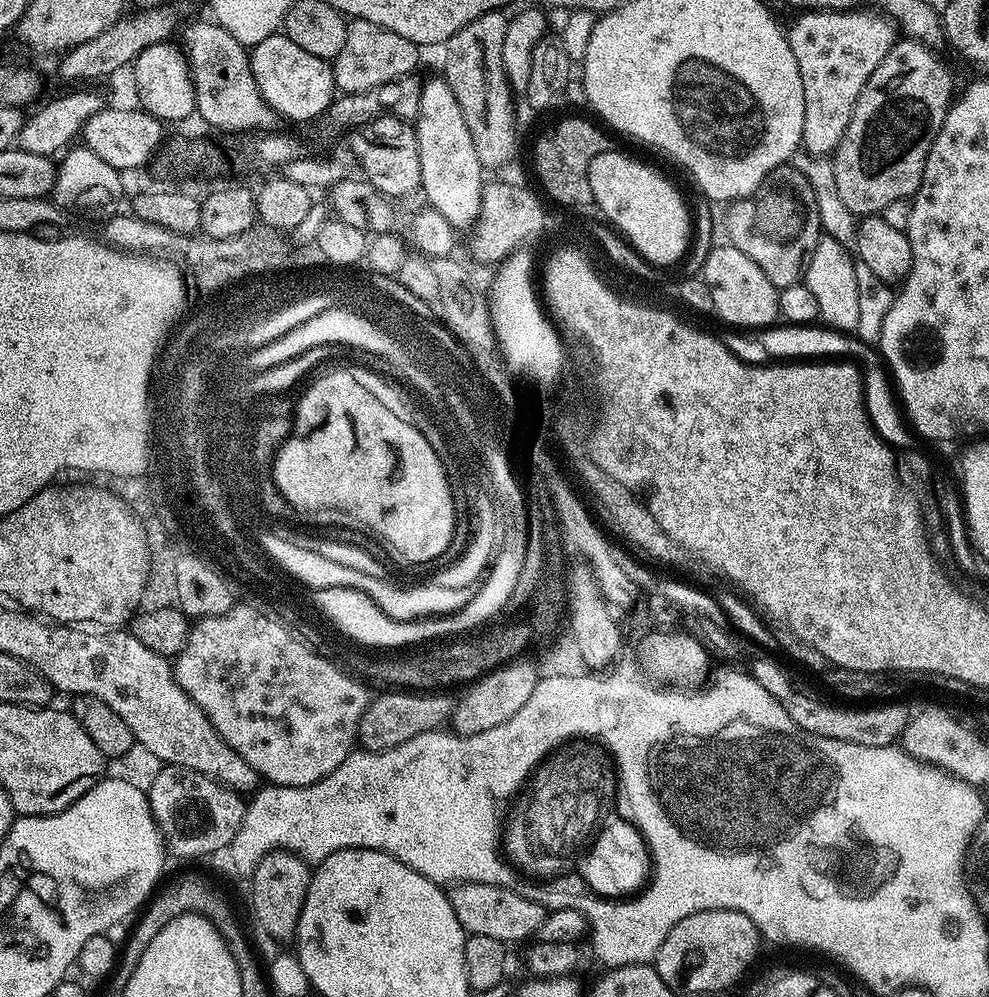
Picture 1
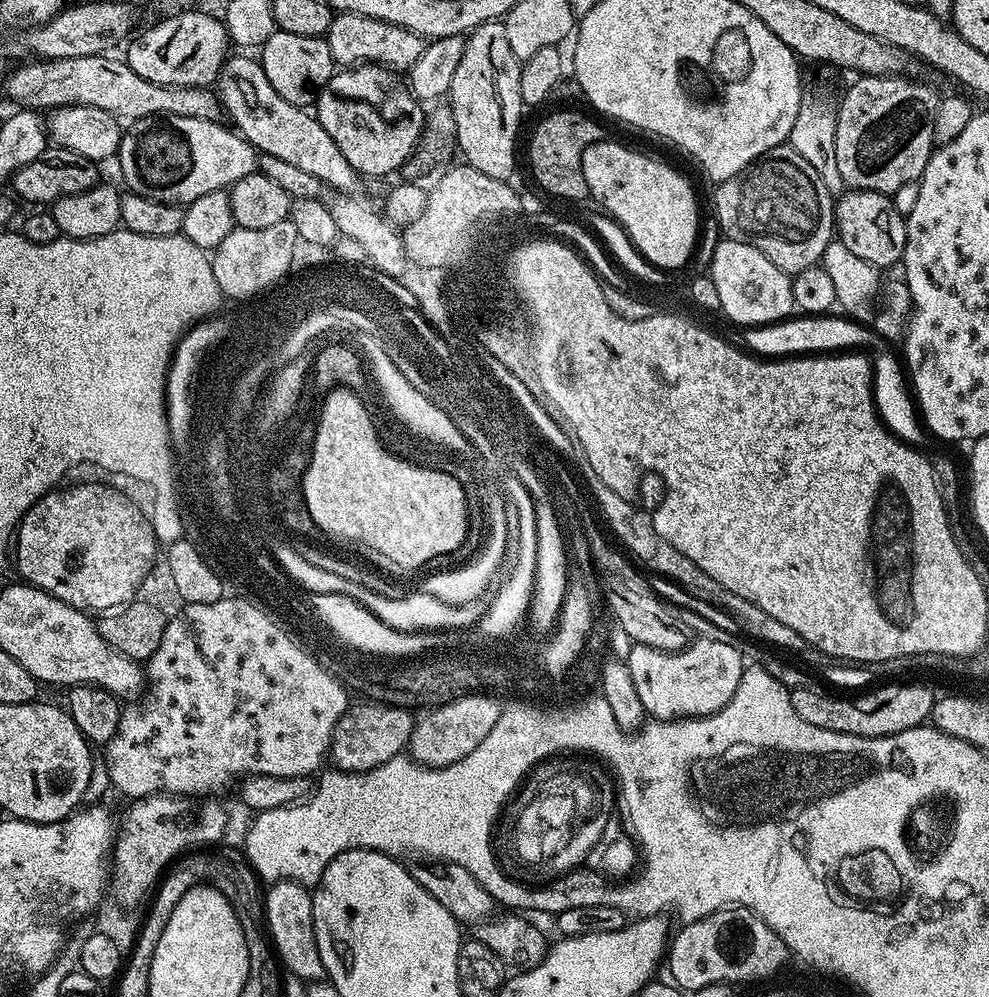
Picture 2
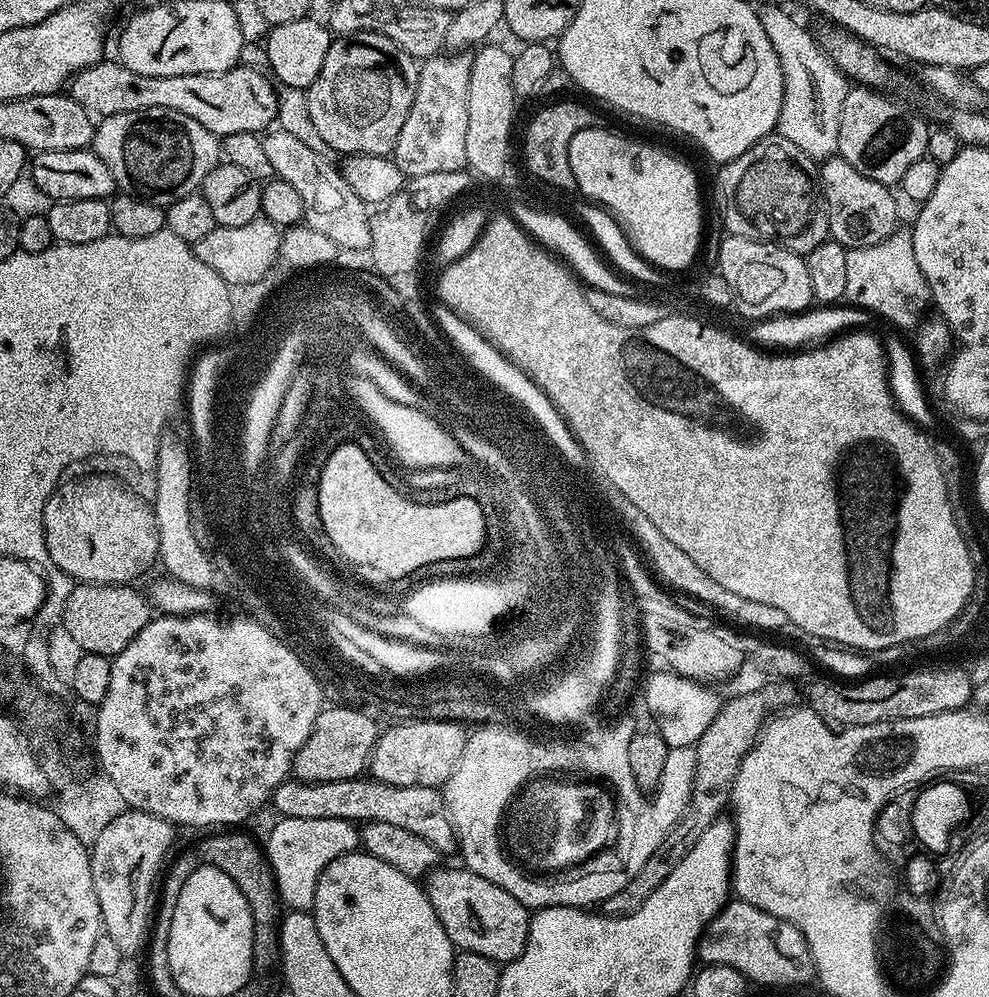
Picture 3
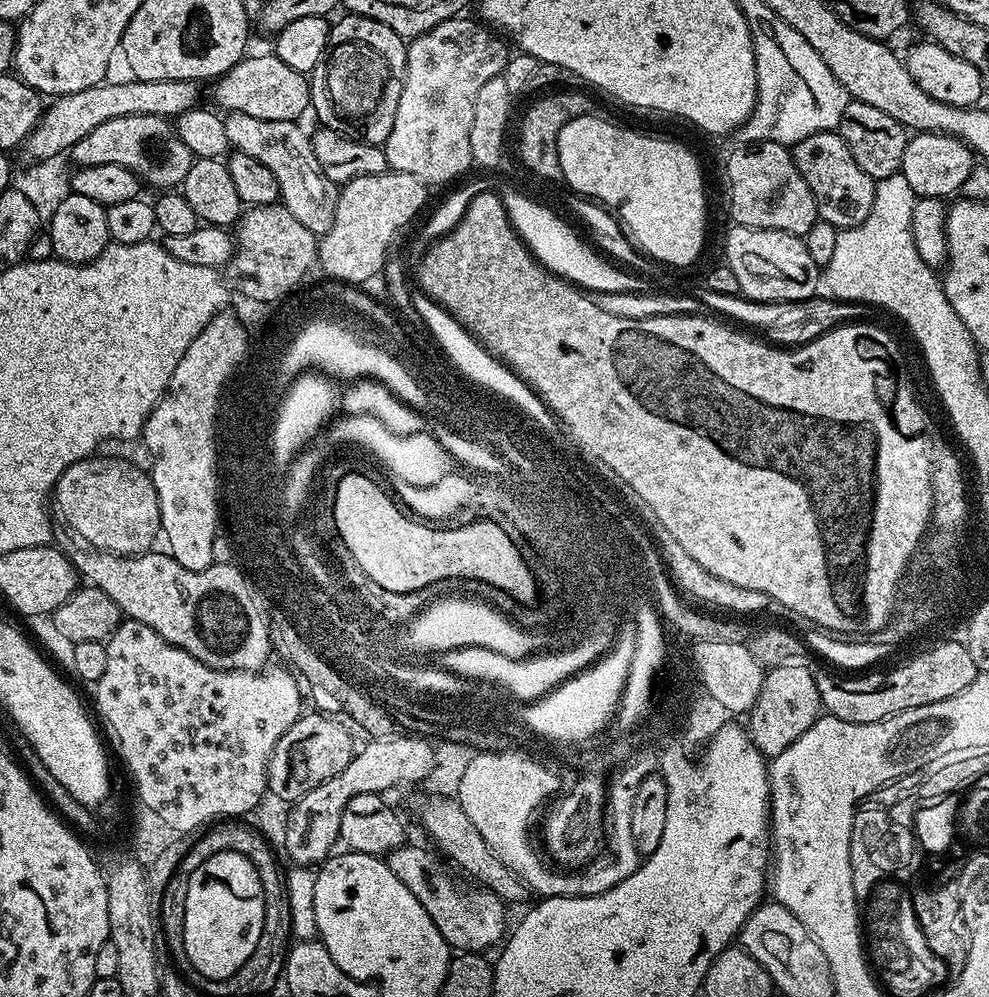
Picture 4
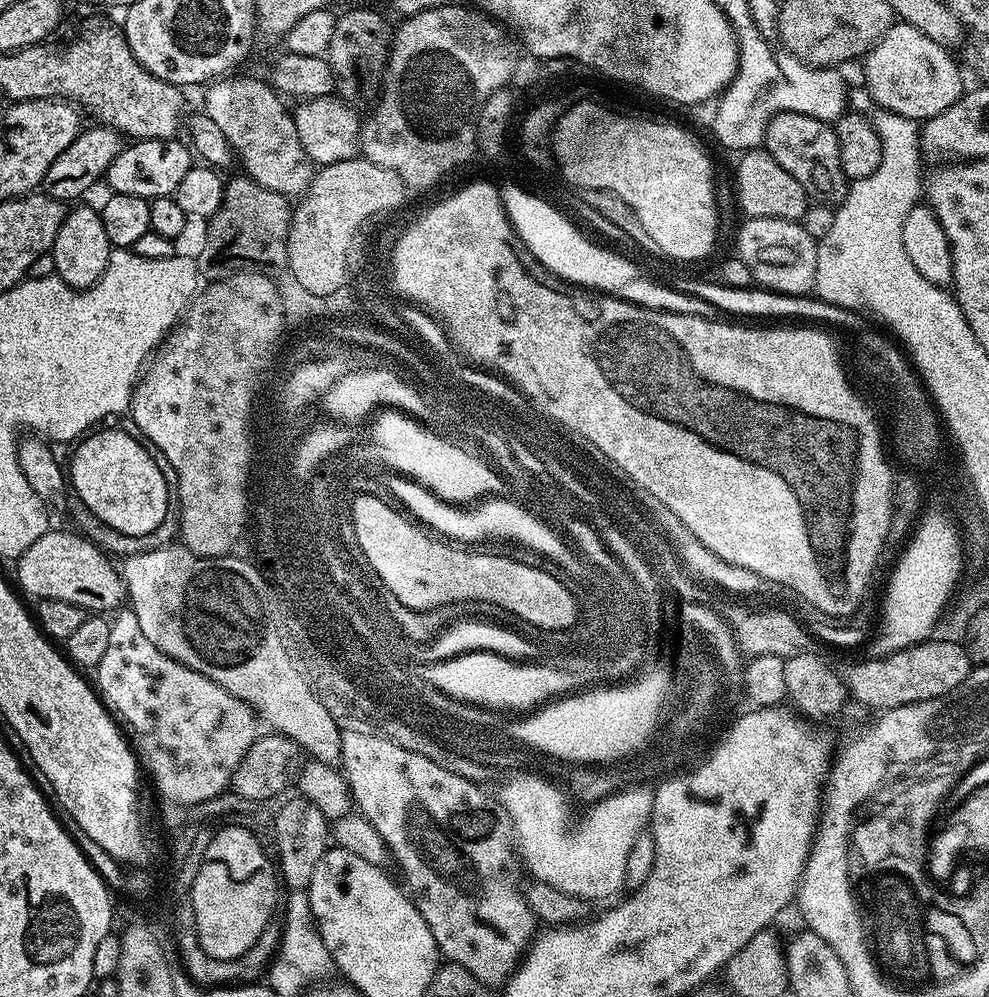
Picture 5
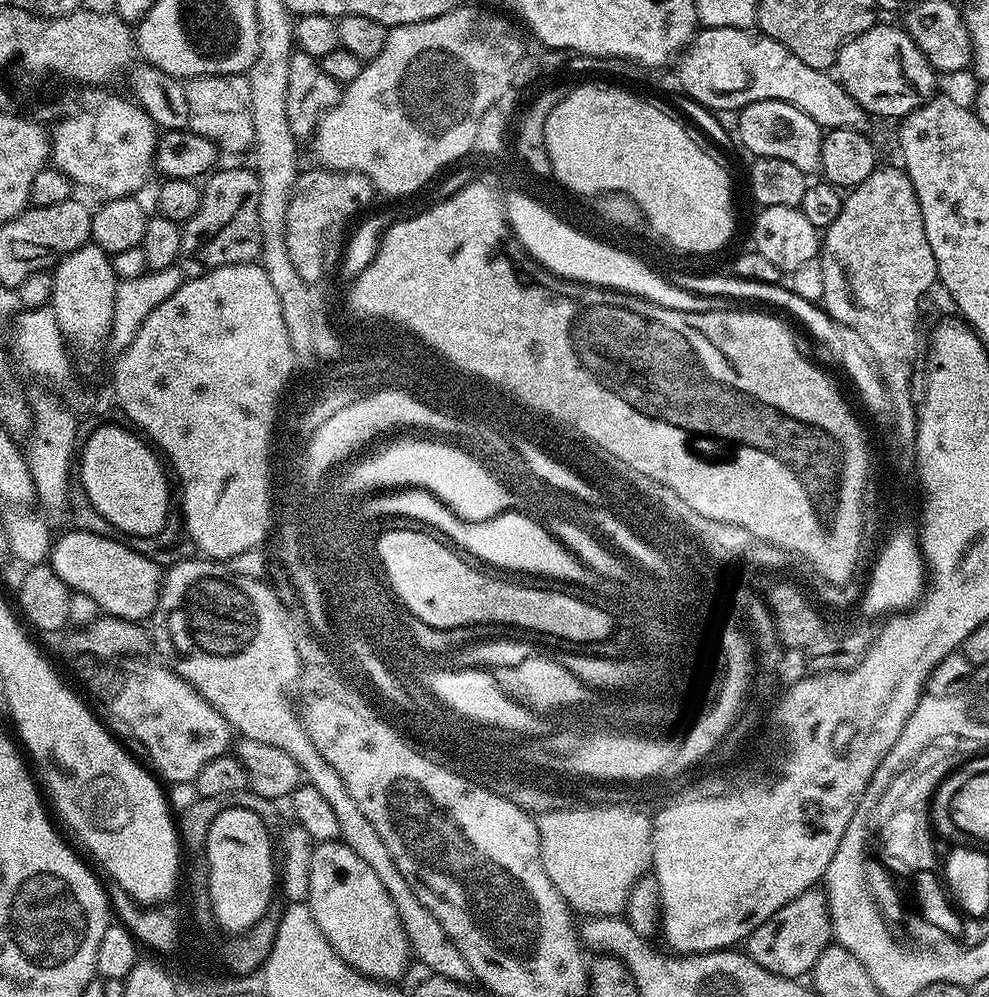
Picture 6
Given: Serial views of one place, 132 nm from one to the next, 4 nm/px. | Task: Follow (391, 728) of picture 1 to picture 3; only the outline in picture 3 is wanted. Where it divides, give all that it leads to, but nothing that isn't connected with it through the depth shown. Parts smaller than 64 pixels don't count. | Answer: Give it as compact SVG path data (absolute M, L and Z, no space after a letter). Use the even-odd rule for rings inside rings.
M345 704L322 708L310 738L295 756L293 775L312 783L357 779L367 769L380 733L380 726L373 720L376 721L367 711Z

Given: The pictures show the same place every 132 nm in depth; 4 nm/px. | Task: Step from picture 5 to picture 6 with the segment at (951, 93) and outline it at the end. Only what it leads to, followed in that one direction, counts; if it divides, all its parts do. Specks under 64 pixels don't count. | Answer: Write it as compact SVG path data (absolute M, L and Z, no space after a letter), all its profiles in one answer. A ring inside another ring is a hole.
M877 22L870 30L847 40L834 65L842 85L873 117L909 116L918 106L937 95L938 73L930 66L926 54L918 50L914 38L903 27Z

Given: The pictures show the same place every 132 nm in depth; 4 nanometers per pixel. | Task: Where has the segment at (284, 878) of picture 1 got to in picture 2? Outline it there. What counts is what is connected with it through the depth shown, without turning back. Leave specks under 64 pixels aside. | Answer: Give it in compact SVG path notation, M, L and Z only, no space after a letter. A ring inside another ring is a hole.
M277 880L264 893L262 916L263 919L268 919L267 935L279 963L302 981L325 979L322 958L318 954L318 942L314 938L312 892L305 885L293 880Z

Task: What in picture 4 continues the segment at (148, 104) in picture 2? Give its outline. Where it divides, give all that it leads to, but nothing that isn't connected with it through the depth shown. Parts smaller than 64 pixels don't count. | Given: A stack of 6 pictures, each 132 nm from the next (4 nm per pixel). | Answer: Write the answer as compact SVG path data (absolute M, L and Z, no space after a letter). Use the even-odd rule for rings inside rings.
M275 54L268 56L245 55L243 60L215 81L217 109L225 113L241 112L250 118L266 118L266 122L299 121L300 115L309 111L312 86L305 73L286 66Z

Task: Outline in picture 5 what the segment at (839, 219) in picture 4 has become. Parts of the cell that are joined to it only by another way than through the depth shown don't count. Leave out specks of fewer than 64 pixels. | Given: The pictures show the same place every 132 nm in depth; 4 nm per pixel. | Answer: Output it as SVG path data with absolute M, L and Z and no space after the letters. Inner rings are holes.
M783 112L770 122L764 135L763 147L786 170L794 174L809 197L829 205L839 205L847 195L850 181L840 165L840 146L836 129L827 120L810 118L806 114Z

